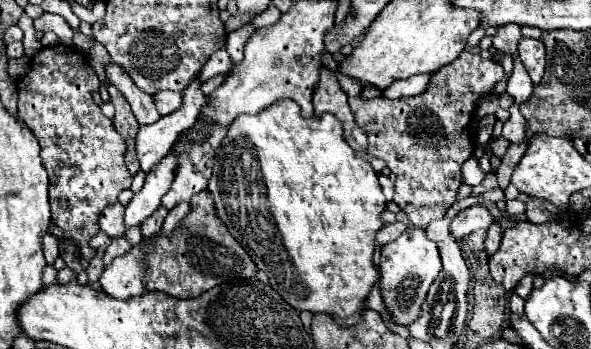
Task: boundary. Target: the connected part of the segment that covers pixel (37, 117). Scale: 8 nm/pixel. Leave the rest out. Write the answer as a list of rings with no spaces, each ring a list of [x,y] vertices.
[[[43,47],[29,63],[29,71],[25,77],[17,81],[19,89],[19,117],[33,131],[41,145],[43,167],[49,173],[49,203],[51,215],[57,227],[63,229],[67,239],[81,243],[81,257],[91,259],[95,249],[89,247],[89,239],[99,231],[99,217],[105,207],[117,201],[117,195],[131,187],[133,175],[123,163],[125,141],[115,131],[113,121],[107,119],[101,109],[93,103],[91,93],[99,89],[99,77],[91,69],[87,55],[71,49],[71,47]]]

